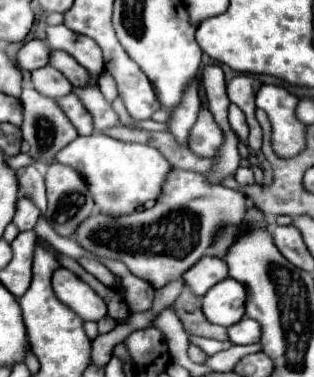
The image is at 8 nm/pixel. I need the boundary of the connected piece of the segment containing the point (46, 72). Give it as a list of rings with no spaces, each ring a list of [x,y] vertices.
[[[50,65],[36,69],[32,73],[32,85],[40,95],[50,97],[50,99],[60,99],[62,95],[68,95],[72,91],[70,81]]]

